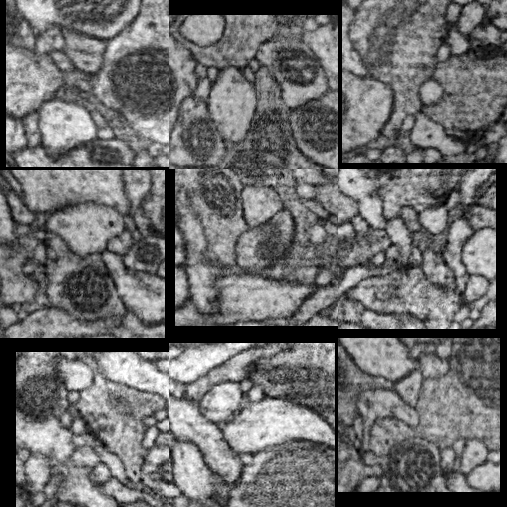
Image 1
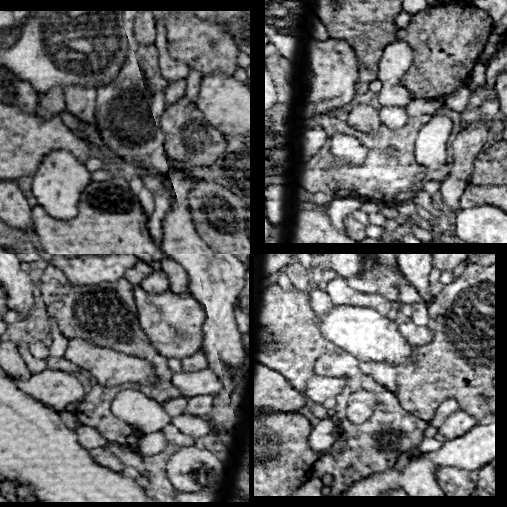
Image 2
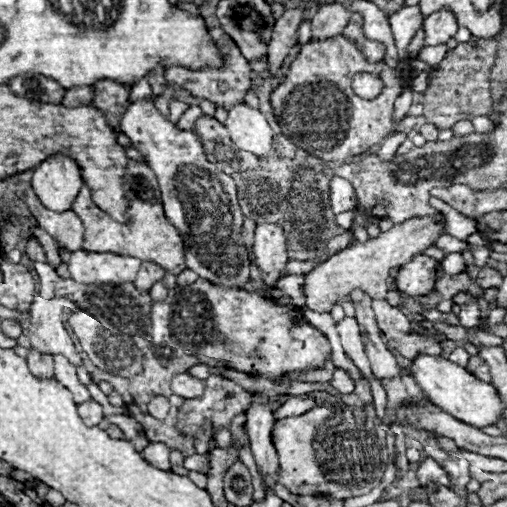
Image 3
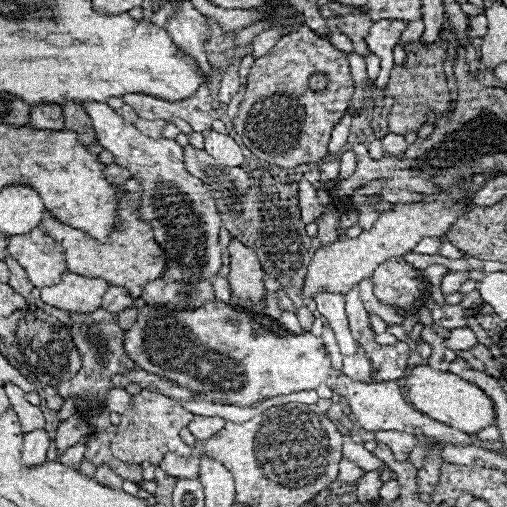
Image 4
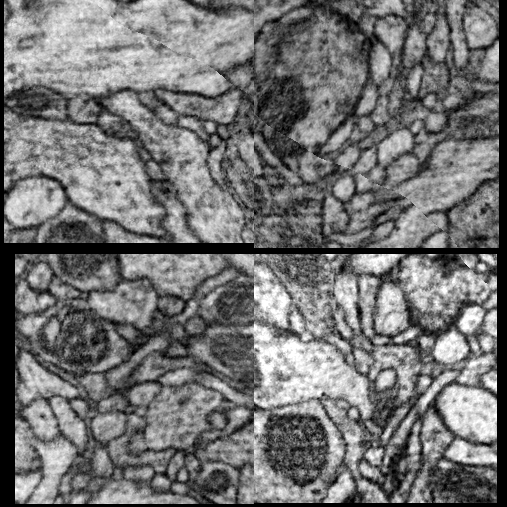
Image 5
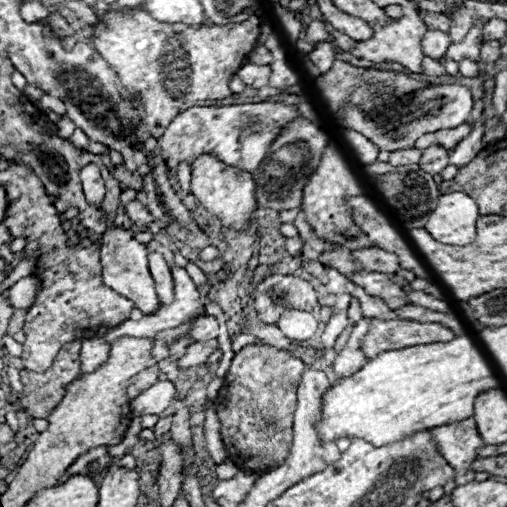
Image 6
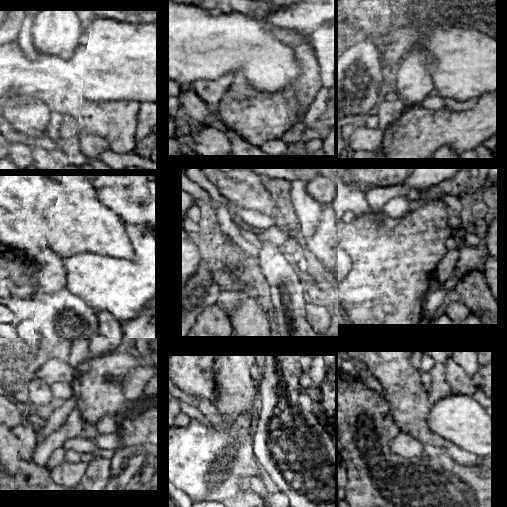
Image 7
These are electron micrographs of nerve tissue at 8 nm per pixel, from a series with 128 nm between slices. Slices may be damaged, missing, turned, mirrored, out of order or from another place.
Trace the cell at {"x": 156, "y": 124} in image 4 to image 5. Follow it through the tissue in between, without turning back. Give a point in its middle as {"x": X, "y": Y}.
{"x": 185, "y": 122}

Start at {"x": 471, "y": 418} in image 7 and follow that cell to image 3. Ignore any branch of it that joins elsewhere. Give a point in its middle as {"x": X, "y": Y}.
{"x": 455, "y": 391}

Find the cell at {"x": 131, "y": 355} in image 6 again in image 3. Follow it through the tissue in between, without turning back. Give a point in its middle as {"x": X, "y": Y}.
{"x": 365, "y": 266}

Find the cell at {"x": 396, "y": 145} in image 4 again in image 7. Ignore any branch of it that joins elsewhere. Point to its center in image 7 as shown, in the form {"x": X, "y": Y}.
{"x": 362, "y": 138}

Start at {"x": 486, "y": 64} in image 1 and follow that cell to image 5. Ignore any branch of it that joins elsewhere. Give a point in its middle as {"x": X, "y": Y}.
{"x": 436, "y": 79}

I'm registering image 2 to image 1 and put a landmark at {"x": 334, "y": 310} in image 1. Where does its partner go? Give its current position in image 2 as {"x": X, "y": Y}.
{"x": 280, "y": 284}

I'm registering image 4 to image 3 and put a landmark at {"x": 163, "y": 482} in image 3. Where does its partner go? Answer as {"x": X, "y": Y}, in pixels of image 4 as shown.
{"x": 113, "y": 497}

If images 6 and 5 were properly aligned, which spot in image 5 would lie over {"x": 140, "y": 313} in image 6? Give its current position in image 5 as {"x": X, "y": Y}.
{"x": 396, "y": 260}

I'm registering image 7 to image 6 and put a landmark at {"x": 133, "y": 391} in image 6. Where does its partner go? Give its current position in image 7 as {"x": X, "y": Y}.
{"x": 373, "y": 149}

